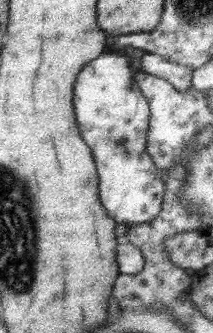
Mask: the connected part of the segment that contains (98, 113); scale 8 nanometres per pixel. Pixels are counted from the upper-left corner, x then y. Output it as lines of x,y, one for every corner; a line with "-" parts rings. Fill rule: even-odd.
107,51
101,57
91,61
78,76
74,91
76,118
85,142
91,147
100,175
100,194
103,205
117,223
128,227
140,223
151,223
160,215
165,194
166,175
156,165
148,152
148,137
152,110
149,100
141,91
131,69
131,61
124,53

